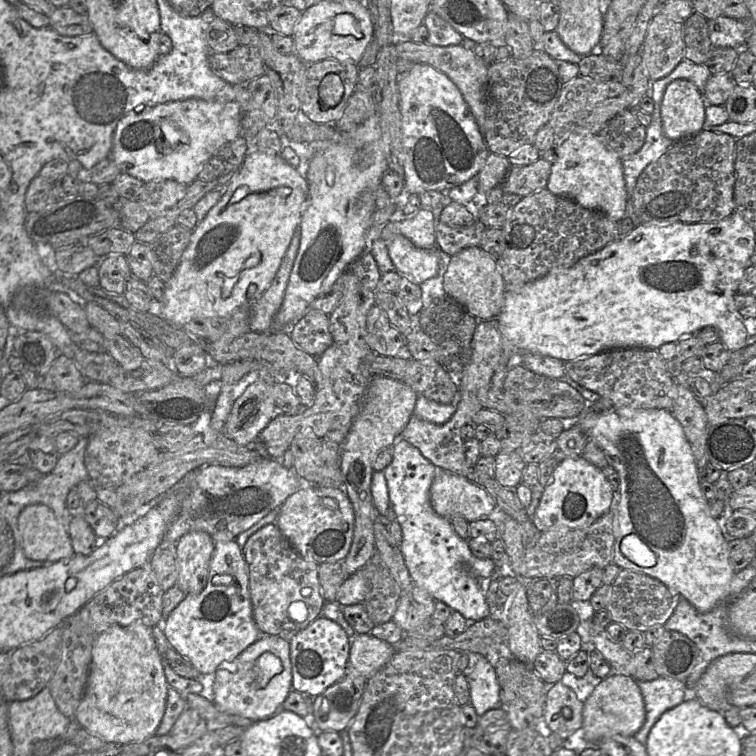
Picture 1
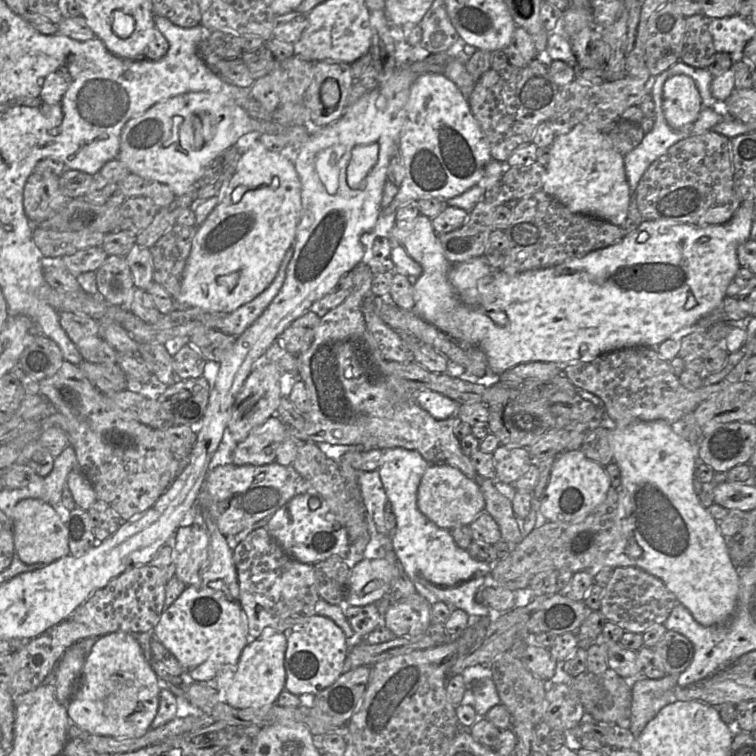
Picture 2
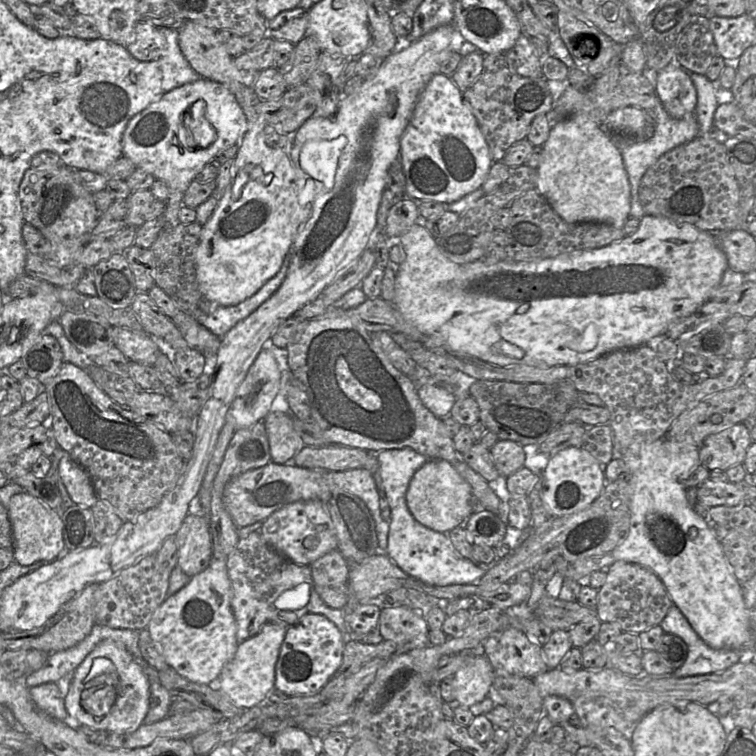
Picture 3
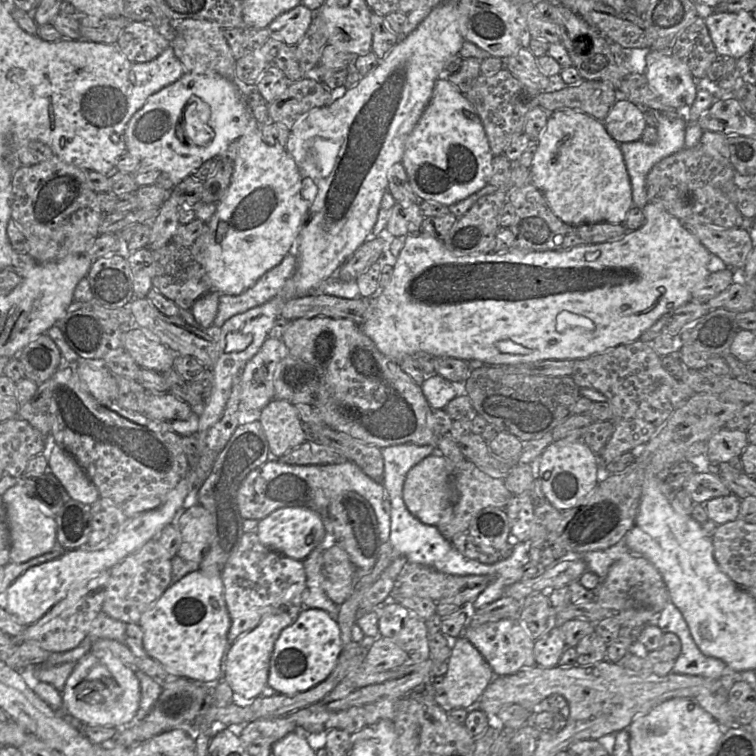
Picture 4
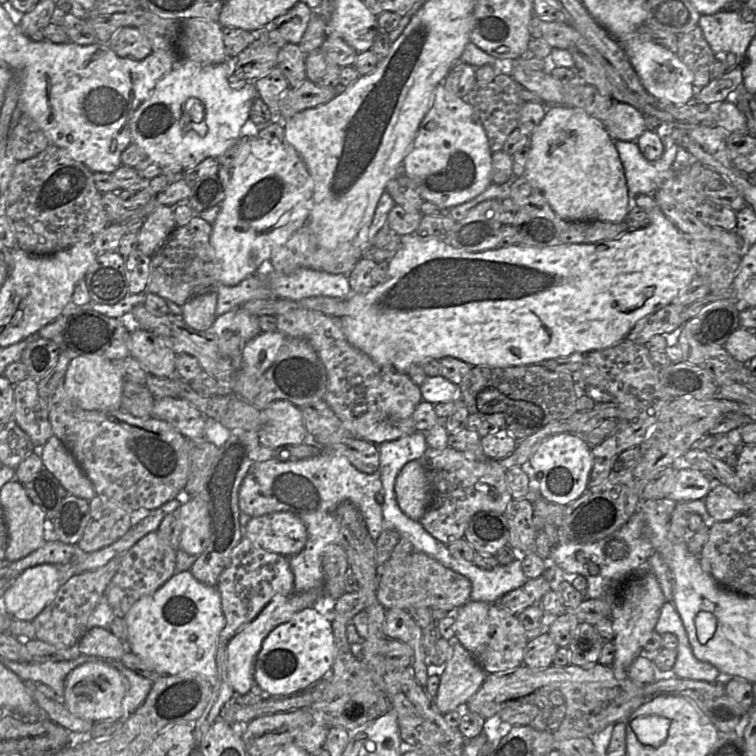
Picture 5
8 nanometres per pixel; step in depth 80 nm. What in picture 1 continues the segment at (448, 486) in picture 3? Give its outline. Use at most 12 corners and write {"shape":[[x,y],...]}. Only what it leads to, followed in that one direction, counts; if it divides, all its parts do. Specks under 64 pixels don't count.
{"shape":[[437,466],[430,502],[440,516],[488,517],[494,499]]}

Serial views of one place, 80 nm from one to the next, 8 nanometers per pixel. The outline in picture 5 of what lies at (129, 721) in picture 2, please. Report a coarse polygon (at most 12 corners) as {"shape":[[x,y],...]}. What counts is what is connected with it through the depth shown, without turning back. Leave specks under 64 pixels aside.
{"shape":[[89,660],[67,676],[74,715],[121,720],[127,691],[112,660]]}

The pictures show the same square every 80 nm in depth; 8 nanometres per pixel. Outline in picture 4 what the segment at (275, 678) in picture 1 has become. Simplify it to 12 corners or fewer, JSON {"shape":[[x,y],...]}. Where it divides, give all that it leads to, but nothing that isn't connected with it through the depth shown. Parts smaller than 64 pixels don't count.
{"shape":[[267,615],[230,642],[221,661],[233,693],[250,700],[268,686],[270,657],[294,618]]}

